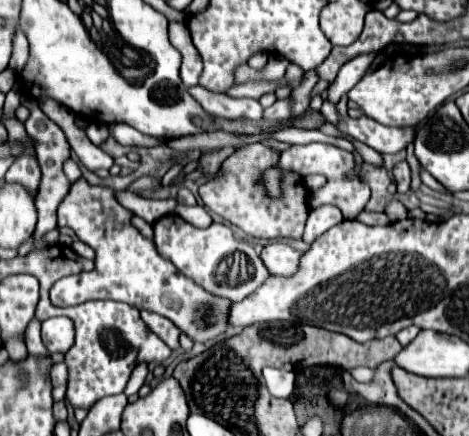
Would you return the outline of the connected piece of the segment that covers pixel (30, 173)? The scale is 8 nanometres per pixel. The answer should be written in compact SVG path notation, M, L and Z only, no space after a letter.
M20 155L16 159L16 163L10 167L10 171L6 173L8 183L22 185L32 197L36 197L36 193L38 193L40 177L42 177L42 173L40 173L38 163L34 161L34 157L28 157L28 155Z

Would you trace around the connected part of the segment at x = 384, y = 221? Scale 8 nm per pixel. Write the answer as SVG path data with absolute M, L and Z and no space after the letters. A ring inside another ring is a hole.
M362 211L356 219L360 223L364 223L364 225L388 225L390 223L386 213L368 213L368 211Z

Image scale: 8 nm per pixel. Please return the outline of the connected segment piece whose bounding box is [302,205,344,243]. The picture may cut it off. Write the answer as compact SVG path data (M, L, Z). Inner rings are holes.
M322 205L322 207L316 207L314 211L310 211L308 215L308 221L306 221L306 229L304 229L304 235L302 239L306 243L312 243L316 241L324 231L328 231L330 227L338 225L340 221L344 221L342 217L342 211L334 205Z

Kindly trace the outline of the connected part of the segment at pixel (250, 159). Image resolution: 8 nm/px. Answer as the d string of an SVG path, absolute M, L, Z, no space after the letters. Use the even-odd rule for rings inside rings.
M254 143L234 151L222 165L224 175L204 183L200 187L200 197L204 205L224 217L226 221L238 225L244 233L262 239L282 239L292 237L298 239L302 235L302 227L306 221L306 195L308 189L300 181L298 175L284 177L284 199L270 199L264 195L264 185L260 183L260 175L264 169L276 165L278 153L268 149L262 143Z

